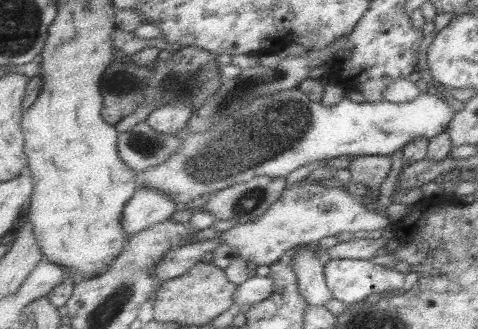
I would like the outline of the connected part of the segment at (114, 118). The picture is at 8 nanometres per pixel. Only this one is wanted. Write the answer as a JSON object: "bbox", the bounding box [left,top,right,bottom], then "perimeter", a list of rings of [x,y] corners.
{"bbox":[101,47,224,125],"perimeter":[[[183,47],[180,50],[177,50],[175,52],[172,52],[172,56],[170,56],[170,60],[160,60],[158,59],[156,62],[154,62],[154,64],[152,64],[152,66],[148,67],[144,67],[144,66],[138,66],[135,63],[122,63],[122,62],[112,62],[112,65],[110,65],[110,67],[108,67],[105,71],[104,74],[101,76],[101,91],[103,94],[103,105],[104,108],[101,110],[101,115],[104,117],[104,120],[111,125],[116,125],[117,122],[120,122],[120,120],[122,120],[123,118],[126,118],[126,116],[132,114],[133,112],[137,112],[136,108],[138,108],[138,106],[152,106],[152,104],[157,104],[158,107],[161,106],[166,106],[167,104],[170,104],[171,102],[174,102],[175,100],[178,100],[178,98],[180,98],[180,100],[185,100],[185,102],[191,102],[191,106],[196,106],[196,108],[194,108],[194,111],[196,111],[196,109],[200,108],[200,106],[202,106],[202,104],[206,104],[206,100],[208,100],[208,98],[212,98],[212,96],[214,96],[214,94],[216,94],[216,92],[218,92],[218,88],[220,88],[220,86],[222,86],[222,80],[224,80],[224,78],[222,77],[222,74],[220,74],[220,66],[218,66],[218,61],[216,60],[217,56],[214,55],[212,52],[206,51],[202,48],[198,48],[198,47]]]}

